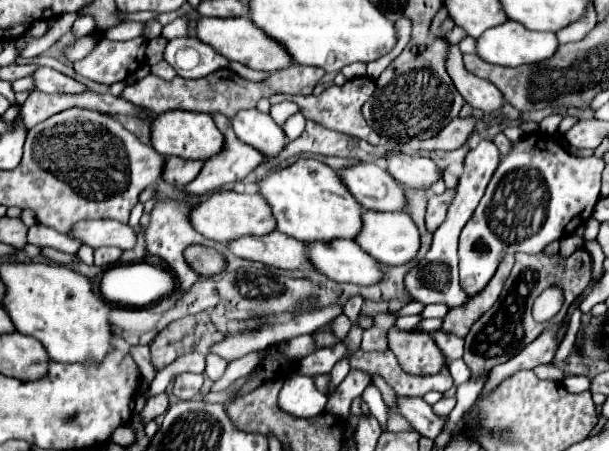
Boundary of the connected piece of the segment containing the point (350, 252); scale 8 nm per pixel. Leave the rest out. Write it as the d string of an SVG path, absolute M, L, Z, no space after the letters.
M355 241L309 243L309 257L317 271L333 281L353 285L377 285L385 279L385 267Z

